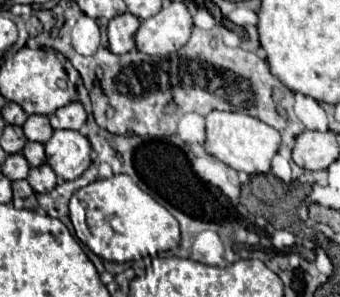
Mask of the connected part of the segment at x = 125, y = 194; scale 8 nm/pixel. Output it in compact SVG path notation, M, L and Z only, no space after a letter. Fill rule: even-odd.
M126 175L110 179L96 179L94 183L78 189L70 199L70 219L76 237L100 259L126 263L146 256L154 258L164 251L178 247L180 229L178 221L166 207L158 205L148 193L138 189Z

